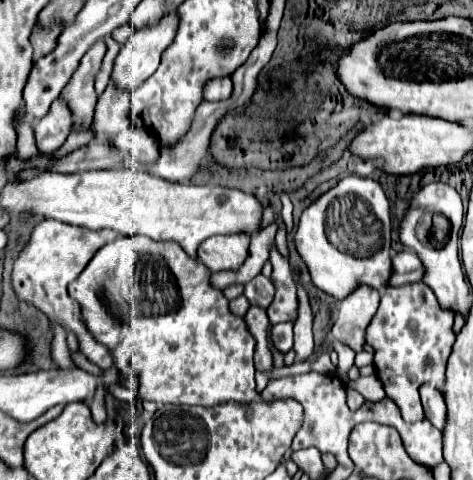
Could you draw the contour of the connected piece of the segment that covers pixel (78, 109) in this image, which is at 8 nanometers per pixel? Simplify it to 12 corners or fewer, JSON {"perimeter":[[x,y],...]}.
{"perimeter":[[98,40],[80,60],[60,100],[74,124],[94,116],[94,78],[106,54]]}

